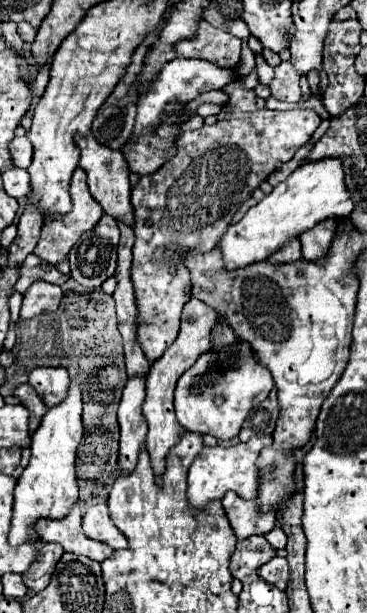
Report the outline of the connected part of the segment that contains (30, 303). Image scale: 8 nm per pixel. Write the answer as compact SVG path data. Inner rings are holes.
M36 281L28 287L24 293L24 303L20 309L22 319L32 319L42 313L56 311L62 299L62 289L58 285L46 283L46 281Z

